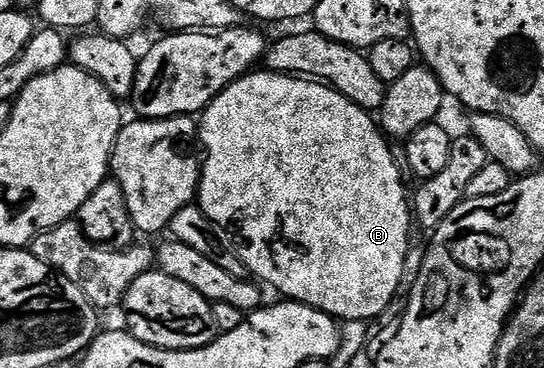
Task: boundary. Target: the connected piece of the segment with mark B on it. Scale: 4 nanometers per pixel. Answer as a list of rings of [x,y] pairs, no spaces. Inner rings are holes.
[[[249,71],[245,73],[244,76],[239,77],[234,83],[230,83],[226,86],[224,90],[208,104],[208,108],[204,110],[202,116],[199,118],[198,141],[202,146],[203,152],[206,154],[202,161],[202,172],[200,175],[200,192],[198,194],[199,207],[203,213],[212,220],[213,226],[215,226],[221,234],[224,232],[225,235],[228,236],[228,241],[226,241],[227,248],[236,253],[238,259],[242,259],[242,263],[247,267],[249,274],[251,274],[257,282],[263,283],[265,286],[267,286],[266,284],[273,285],[273,287],[280,292],[279,296],[281,298],[289,301],[301,301],[303,305],[309,305],[318,311],[328,313],[341,322],[364,321],[372,323],[375,317],[382,316],[383,313],[391,307],[392,300],[395,299],[396,292],[399,291],[400,284],[404,281],[404,268],[408,265],[408,236],[411,235],[412,229],[414,230],[414,213],[410,208],[410,193],[404,190],[405,178],[401,174],[397,158],[392,158],[392,149],[387,145],[389,142],[386,140],[385,134],[382,132],[379,124],[374,120],[373,114],[367,109],[358,108],[353,101],[343,97],[343,95],[341,95],[337,89],[332,88],[331,85],[325,85],[322,81],[294,77],[287,73],[274,73],[271,71],[260,72],[261,71]]]

